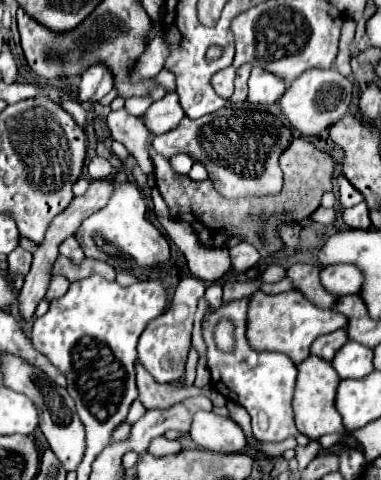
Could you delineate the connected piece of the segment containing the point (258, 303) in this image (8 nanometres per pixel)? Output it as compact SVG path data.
M263 291L253 293L247 319L249 319L247 337L251 341L251 347L259 351L287 353L295 365L299 365L299 361L305 361L305 357L309 357L311 343L317 337L347 327L347 317L343 317L335 309L317 307L301 291L287 291L279 295L265 295Z

